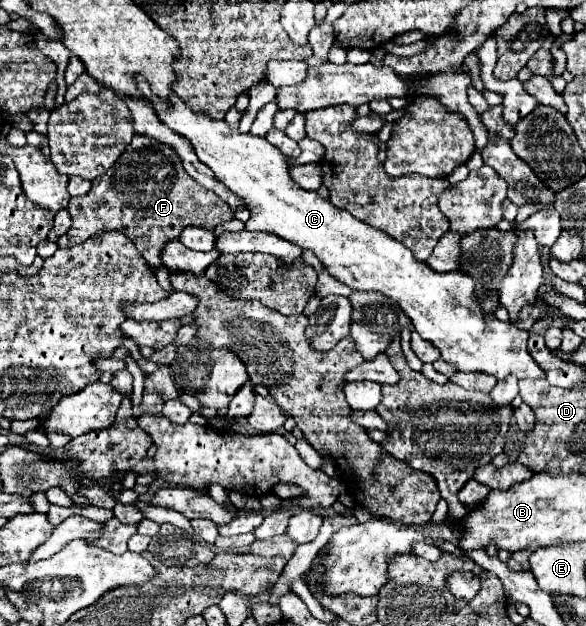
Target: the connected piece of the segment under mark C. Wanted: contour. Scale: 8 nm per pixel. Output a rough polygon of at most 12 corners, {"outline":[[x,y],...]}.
{"outline":[[165,103],[159,119],[249,205],[247,231],[391,297],[459,371],[545,379],[473,279],[289,177],[265,137]]}

